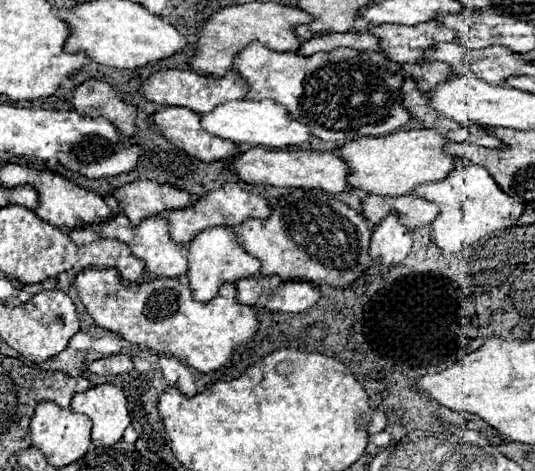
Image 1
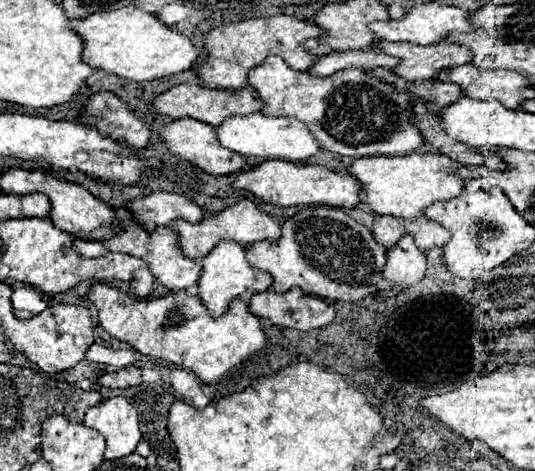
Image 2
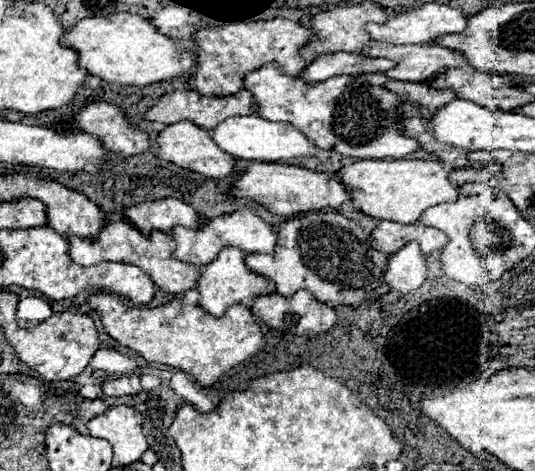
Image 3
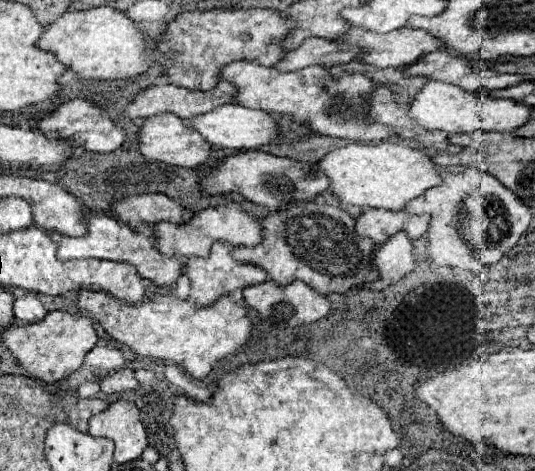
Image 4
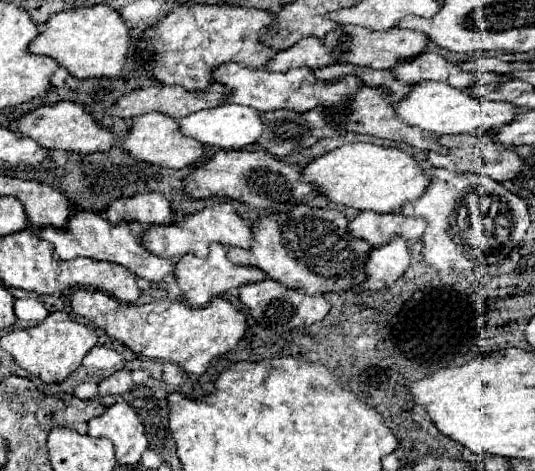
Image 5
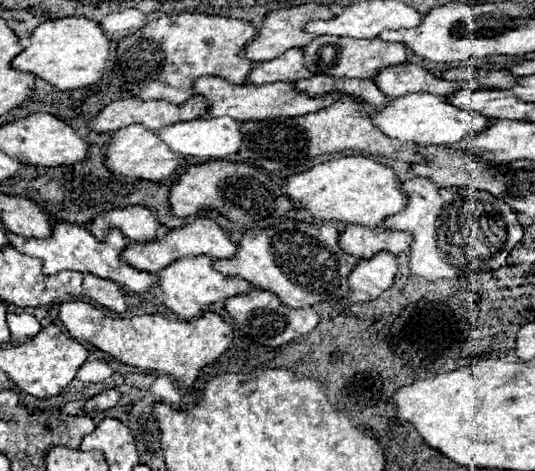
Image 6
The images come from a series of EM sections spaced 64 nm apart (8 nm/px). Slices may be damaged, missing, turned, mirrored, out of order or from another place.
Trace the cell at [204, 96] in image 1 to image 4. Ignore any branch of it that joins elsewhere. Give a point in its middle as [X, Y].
[182, 102]

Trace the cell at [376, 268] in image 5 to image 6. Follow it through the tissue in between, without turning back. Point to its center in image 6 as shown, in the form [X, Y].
[372, 278]

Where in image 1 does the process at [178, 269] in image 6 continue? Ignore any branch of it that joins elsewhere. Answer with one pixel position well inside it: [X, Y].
[215, 258]

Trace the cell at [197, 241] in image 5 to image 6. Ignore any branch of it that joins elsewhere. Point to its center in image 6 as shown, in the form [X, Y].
[205, 237]

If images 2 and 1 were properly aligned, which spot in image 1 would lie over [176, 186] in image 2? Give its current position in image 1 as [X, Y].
[156, 173]

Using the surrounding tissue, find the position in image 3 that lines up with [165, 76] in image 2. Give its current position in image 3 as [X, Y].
[168, 82]

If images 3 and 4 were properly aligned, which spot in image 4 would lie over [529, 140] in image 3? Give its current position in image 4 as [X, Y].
[518, 120]

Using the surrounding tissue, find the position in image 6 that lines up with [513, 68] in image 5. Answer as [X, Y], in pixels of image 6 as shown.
[503, 78]

